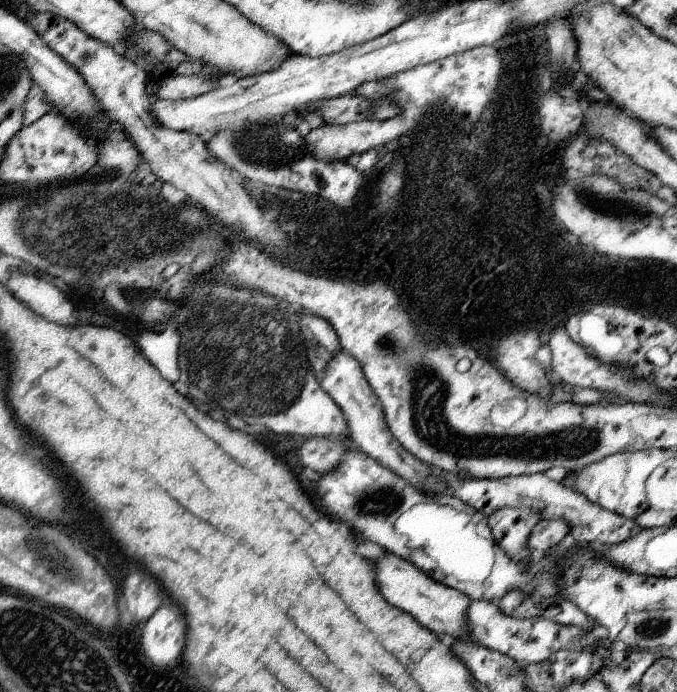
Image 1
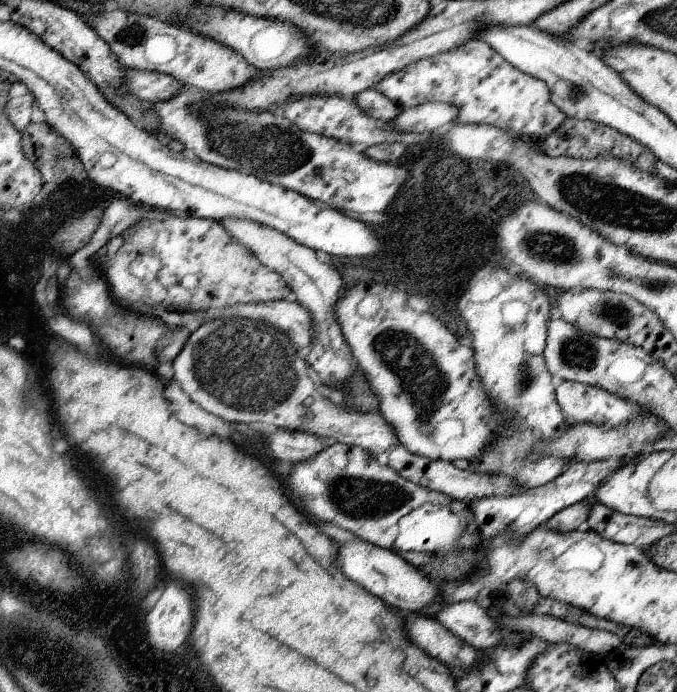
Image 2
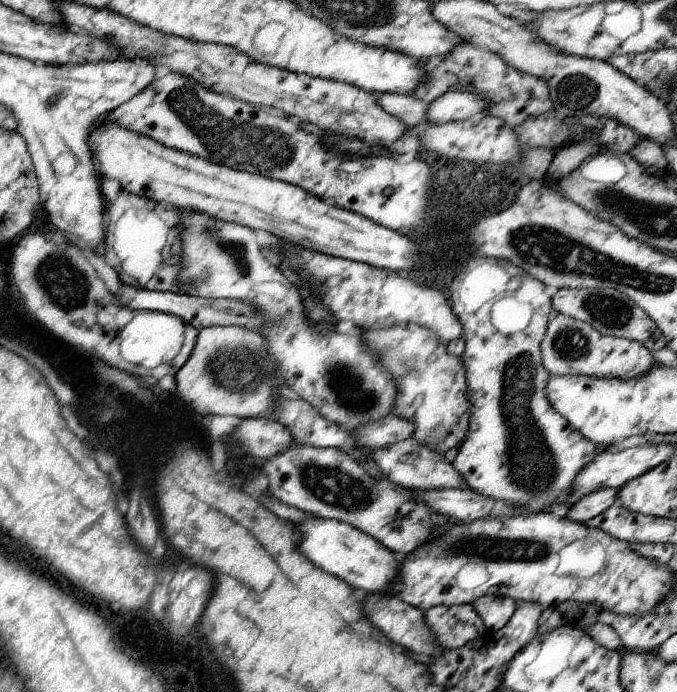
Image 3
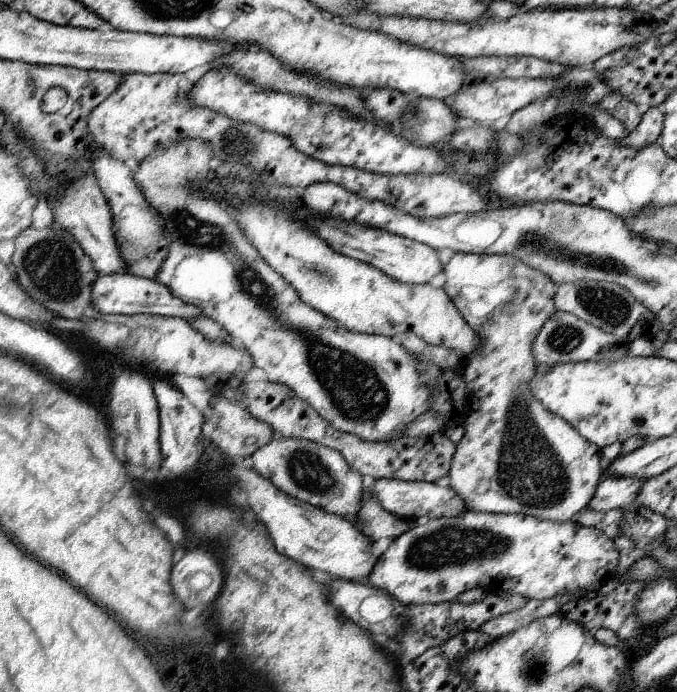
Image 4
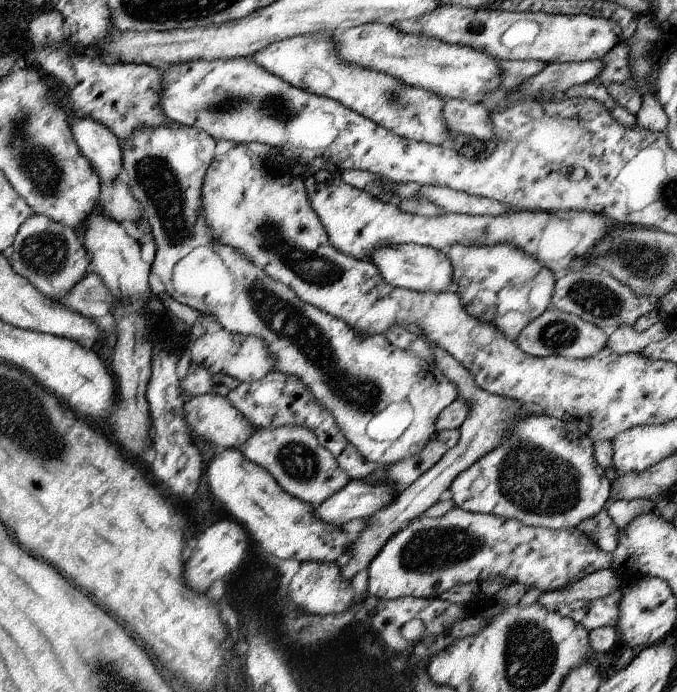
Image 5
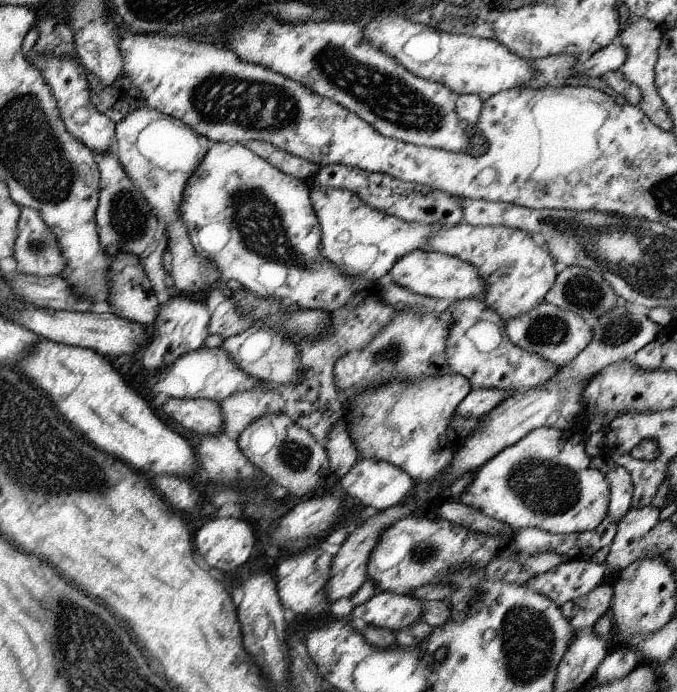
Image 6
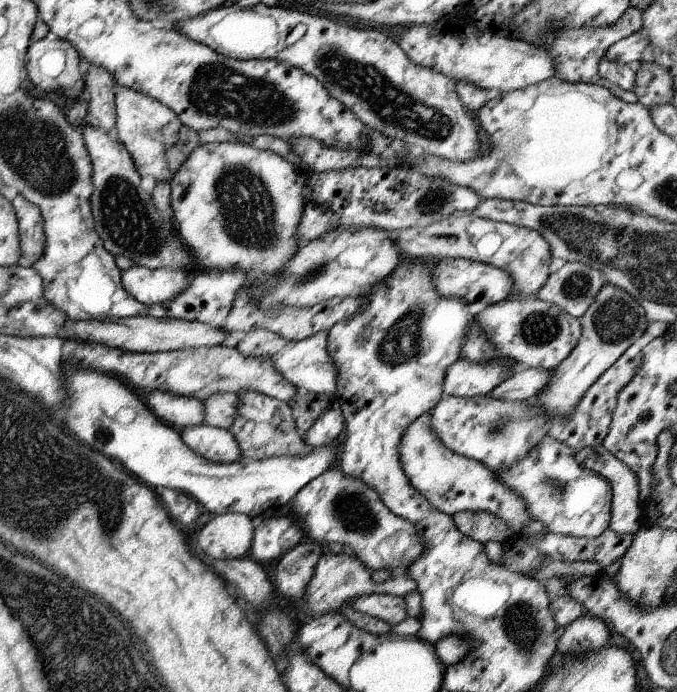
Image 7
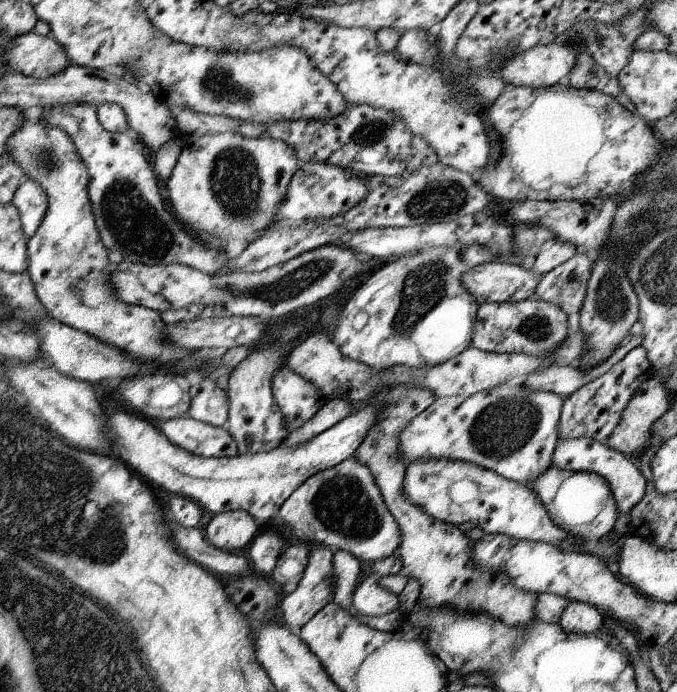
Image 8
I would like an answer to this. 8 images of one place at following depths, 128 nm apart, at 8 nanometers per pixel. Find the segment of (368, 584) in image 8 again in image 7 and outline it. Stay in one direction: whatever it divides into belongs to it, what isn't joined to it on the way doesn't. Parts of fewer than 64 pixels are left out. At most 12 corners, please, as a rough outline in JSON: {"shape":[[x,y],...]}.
{"shape":[[388,593],[362,595],[357,613],[392,626],[407,617],[405,598]]}

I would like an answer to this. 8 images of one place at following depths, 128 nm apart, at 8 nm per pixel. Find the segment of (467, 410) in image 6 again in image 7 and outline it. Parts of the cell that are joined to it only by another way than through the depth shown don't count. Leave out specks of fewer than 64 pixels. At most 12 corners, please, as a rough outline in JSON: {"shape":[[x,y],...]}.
{"shape":[[521,367],[484,396],[529,401],[553,370]]}

